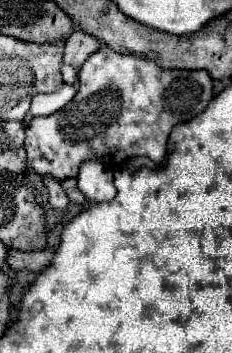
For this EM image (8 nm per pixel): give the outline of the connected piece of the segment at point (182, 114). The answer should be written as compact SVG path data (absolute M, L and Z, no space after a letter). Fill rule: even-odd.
M101 47L79 69L79 91L73 101L53 115L33 117L27 125L25 151L29 167L39 175L51 175L61 181L67 177L77 177L79 165L87 159L97 159L105 165L115 165L125 159L143 155L159 165L167 155L167 137L173 125L179 121L193 119L215 97L213 81L207 71L187 71L187 77L195 77L195 93L175 93L173 75L177 73L179 71L161 69L155 61L135 55L121 55L109 47ZM187 97L195 97L195 105L203 105L203 109L187 109Z

